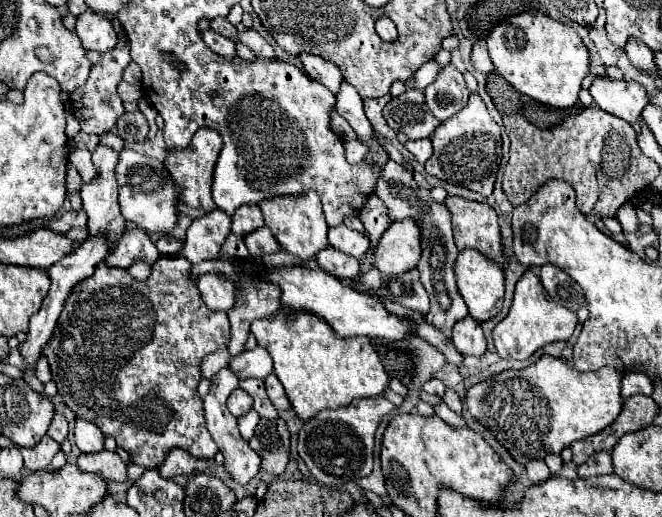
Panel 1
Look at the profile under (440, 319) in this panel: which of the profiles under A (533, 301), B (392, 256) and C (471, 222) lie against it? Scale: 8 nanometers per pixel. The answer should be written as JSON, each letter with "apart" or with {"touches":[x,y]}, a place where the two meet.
{"A":"apart","B":{"touches":[419,234]},"C":{"touches":[451,226]}}

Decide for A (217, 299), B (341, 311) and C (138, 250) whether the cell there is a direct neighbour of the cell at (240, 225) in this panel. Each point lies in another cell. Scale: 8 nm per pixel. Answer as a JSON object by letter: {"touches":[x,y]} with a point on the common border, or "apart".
{"A":"apart","B":"apart","C":"apart"}

